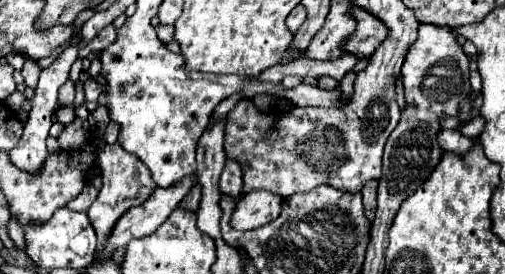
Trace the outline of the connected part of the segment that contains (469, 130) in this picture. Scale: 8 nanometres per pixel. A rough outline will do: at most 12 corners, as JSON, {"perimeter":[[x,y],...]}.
{"perimeter":[[480,116],[460,128],[464,136],[478,138],[484,130]]}

